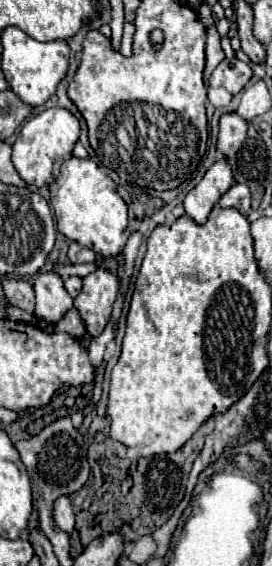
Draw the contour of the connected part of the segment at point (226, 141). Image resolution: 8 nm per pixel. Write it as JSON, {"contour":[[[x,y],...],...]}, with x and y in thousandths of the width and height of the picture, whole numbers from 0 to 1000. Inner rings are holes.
{"contour":[[[827,201],[813,208],[805,223],[805,247],[798,247],[798,269],[842,283],[871,272],[886,254],[908,244],[908,216],[886,212],[871,201]]]}

